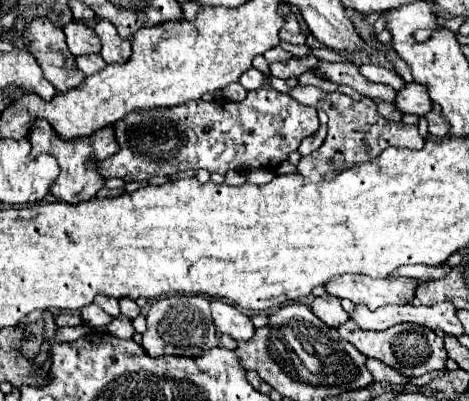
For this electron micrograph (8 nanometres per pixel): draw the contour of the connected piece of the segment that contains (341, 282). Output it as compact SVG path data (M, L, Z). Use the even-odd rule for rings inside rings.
M343 275L323 285L329 295L377 309L387 303L409 303L415 297L415 279L371 279L365 275Z

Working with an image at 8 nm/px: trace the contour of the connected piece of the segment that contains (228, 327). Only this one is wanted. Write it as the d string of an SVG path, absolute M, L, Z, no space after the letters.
M211 301L211 311L213 311L213 323L219 333L231 335L237 341L247 341L255 335L255 327L249 319L247 313L241 309L227 305L223 301Z

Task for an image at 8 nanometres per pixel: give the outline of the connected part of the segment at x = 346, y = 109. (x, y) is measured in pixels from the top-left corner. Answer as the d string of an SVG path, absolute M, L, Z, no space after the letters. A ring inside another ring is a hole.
M311 85L291 87L289 95L303 105L313 105L315 109L323 109L329 115L329 133L327 133L325 143L317 151L313 151L311 155L301 157L301 161L297 165L299 175L303 175L305 183L317 183L321 179L329 179L329 177L333 177L335 171L349 169L353 165L375 159L389 145L421 149L425 143L423 137L417 133L417 125L385 121L377 113L377 107L375 107L373 99L369 99L369 97L365 97L361 101L353 101L351 97L347 97L339 91L325 93L319 87L311 87Z

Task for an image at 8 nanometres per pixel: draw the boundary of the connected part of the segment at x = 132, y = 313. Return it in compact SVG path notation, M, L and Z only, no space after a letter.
M125 297L125 299L119 299L119 305L121 305L121 315L125 315L129 319L135 319L139 315L139 307L135 301Z

